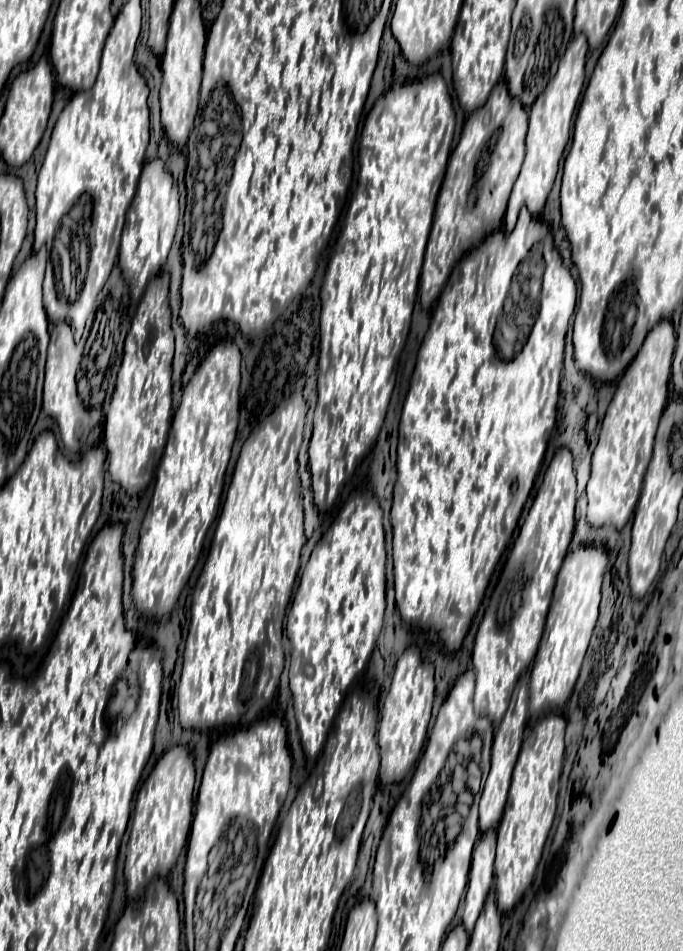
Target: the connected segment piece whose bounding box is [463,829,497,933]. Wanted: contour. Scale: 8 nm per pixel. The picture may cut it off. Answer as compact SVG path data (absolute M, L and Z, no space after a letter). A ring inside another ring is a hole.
M489 829L481 835L479 845L475 845L475 857L471 859L471 877L465 895L463 925L467 933L473 931L473 925L483 909L483 901L493 883L493 859L495 859L495 829Z

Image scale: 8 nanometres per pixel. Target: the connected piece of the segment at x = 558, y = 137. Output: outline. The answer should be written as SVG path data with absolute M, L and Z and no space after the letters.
M583 33L575 35L571 39L571 45L567 45L565 55L559 61L559 69L557 69L555 77L547 83L547 89L543 89L543 93L539 93L539 97L535 99L535 105L531 105L529 131L527 131L527 153L525 153L521 173L513 185L509 205L507 205L507 213L503 219L503 227L507 233L515 227L519 207L525 205L533 215L539 215L543 205L545 205L545 199L553 187L553 181L555 181L555 175L559 169L559 159L561 159L565 145L569 141L571 119L575 115L575 107L577 107L579 95L583 91L587 49L589 47L587 47L587 39L583 37Z

